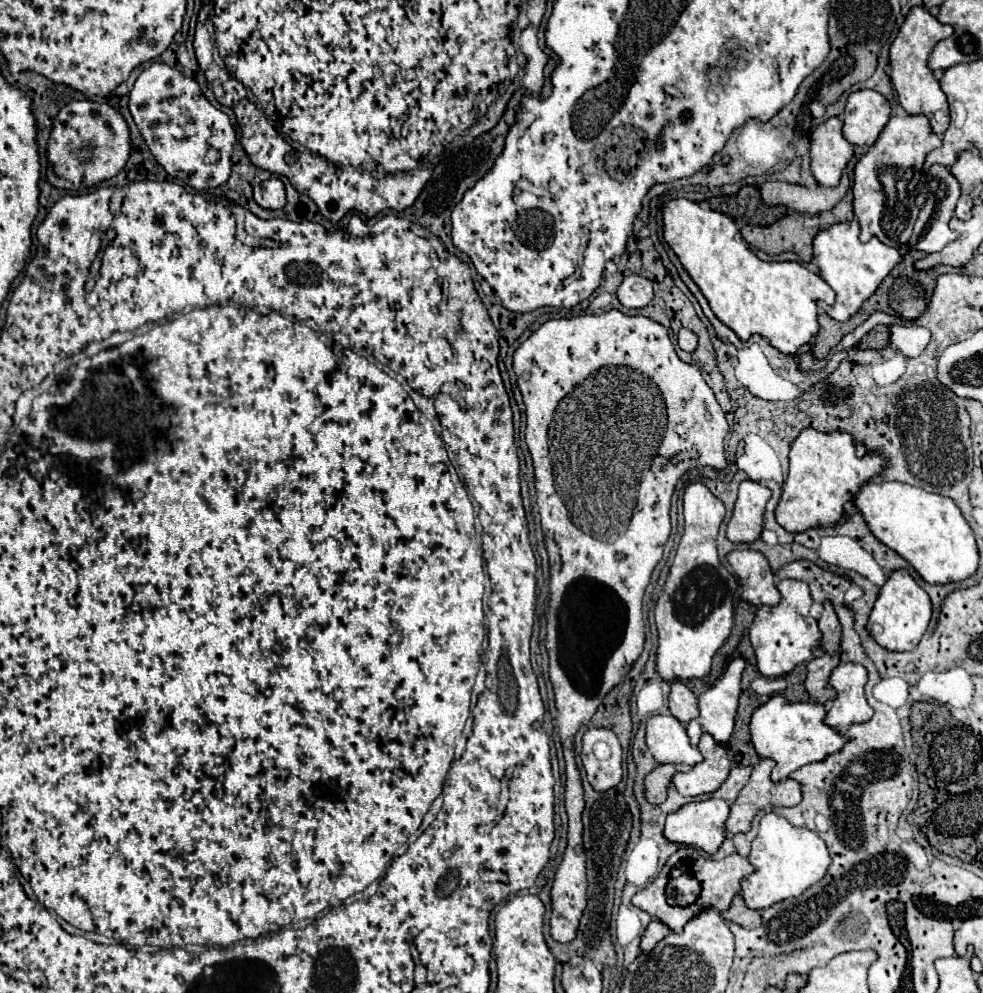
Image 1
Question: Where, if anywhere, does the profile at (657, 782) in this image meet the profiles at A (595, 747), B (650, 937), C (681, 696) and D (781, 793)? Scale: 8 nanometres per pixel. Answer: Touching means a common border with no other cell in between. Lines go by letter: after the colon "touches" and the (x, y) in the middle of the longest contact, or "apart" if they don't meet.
A: apart
B: apart
C: apart
D: apart

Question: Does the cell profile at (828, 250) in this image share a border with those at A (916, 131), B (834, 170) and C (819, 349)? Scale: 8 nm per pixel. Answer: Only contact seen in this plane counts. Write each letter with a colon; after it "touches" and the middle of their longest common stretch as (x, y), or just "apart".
A: touches (875, 237)
B: apart
C: touches (846, 319)

